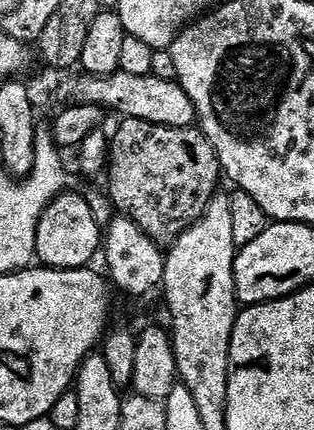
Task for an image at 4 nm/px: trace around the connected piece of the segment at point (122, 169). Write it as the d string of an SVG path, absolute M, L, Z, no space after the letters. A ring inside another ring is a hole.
M132 117L120 120L118 123L119 130L115 134L112 132L109 137L110 204L114 208L116 205L120 214L137 223L137 227L141 227L141 231L145 231L145 235L159 242L160 246L170 246L190 225L197 223L197 219L203 217L203 212L215 198L220 188L219 177L221 181L219 156L207 136L195 127L190 129L165 127Z

